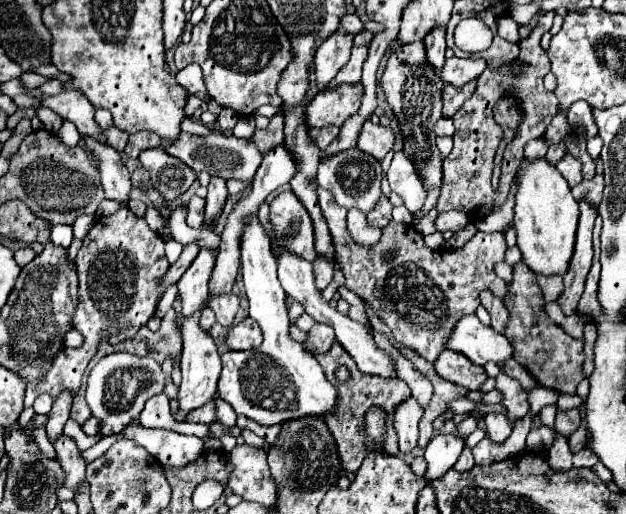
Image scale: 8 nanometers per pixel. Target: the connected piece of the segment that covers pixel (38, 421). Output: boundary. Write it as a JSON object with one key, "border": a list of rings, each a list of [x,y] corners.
{"border":[[[35,415],[35,417],[29,421],[29,427],[25,427],[25,429],[23,429],[23,431],[27,433],[29,441],[35,441],[35,439],[33,439],[33,431],[35,431],[37,427],[45,427],[45,425],[47,425],[47,421],[49,421],[49,415]]]}

